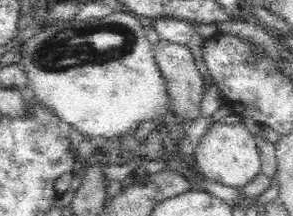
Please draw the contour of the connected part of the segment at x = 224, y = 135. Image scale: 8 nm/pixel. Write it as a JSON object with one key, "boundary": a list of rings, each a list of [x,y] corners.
{"boundary":[[[214,123],[209,131],[197,144],[194,155],[200,171],[211,181],[220,183],[223,187],[245,187],[262,173],[261,156],[256,138],[245,125],[223,125]]]}

